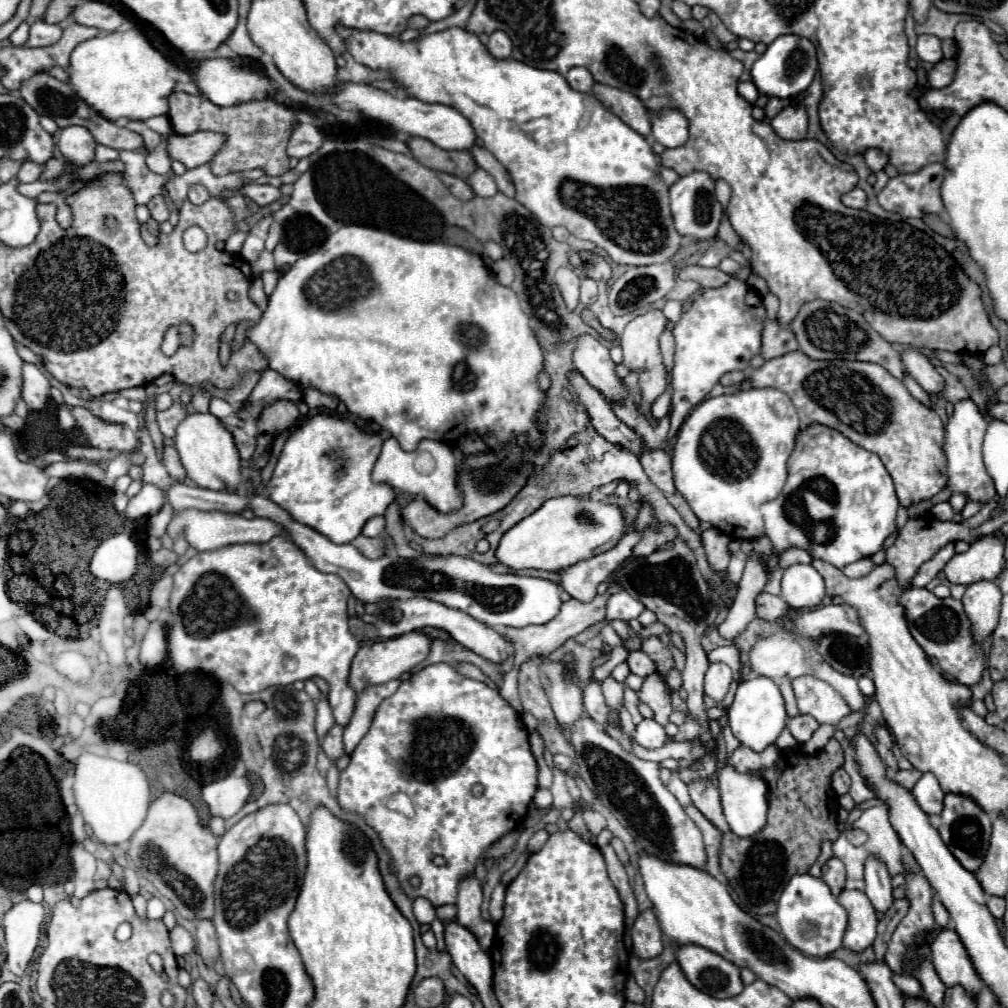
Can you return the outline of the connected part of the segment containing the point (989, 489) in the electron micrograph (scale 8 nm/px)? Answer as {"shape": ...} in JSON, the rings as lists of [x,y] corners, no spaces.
{"shape":[[[961,400],[955,404],[955,412],[945,426],[945,444],[943,444],[943,452],[947,458],[947,488],[953,494],[963,494],[971,502],[981,502],[981,504],[991,502],[997,494],[993,478],[985,470],[983,452],[981,452],[987,426],[989,424],[985,416],[977,410],[977,406],[971,400]]]}

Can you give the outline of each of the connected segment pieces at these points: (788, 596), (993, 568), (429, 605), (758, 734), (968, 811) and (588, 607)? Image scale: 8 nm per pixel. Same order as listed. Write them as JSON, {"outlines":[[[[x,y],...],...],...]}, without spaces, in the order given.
{"outlines":[[[[793,564],[781,580],[781,596],[795,610],[811,610],[825,598],[821,574],[811,564]]],[[[995,536],[979,538],[969,546],[967,552],[955,554],[947,562],[945,576],[951,584],[963,584],[963,586],[975,584],[979,580],[997,580],[1005,564],[1003,550],[1005,550],[1005,540],[999,540]]],[[[413,598],[413,600],[399,600],[399,602],[393,602],[391,604],[397,612],[399,612],[399,620],[397,622],[385,622],[385,618],[381,616],[377,620],[377,630],[379,630],[379,636],[381,638],[393,638],[393,636],[401,636],[401,634],[407,634],[415,628],[425,628],[425,626],[435,626],[435,628],[441,628],[445,632],[449,632],[449,636],[453,640],[457,640],[461,646],[465,646],[467,650],[479,654],[481,658],[485,660],[491,660],[493,664],[503,664],[509,656],[509,642],[493,628],[487,628],[485,624],[469,618],[465,612],[459,612],[459,610],[453,610],[453,608],[447,608],[439,602],[433,602],[433,600],[427,600],[427,598]]],[[[755,676],[751,680],[745,680],[739,684],[733,704],[729,706],[729,726],[733,730],[733,736],[753,752],[763,752],[767,746],[775,744],[779,734],[785,728],[787,714],[783,696],[777,688],[777,684],[765,676]]],[[[947,794],[945,806],[943,806],[943,812],[941,812],[939,834],[945,842],[945,846],[951,850],[951,854],[959,860],[959,864],[969,872],[977,872],[981,868],[985,854],[987,854],[987,848],[989,848],[991,818],[971,798],[959,796],[959,794]]],[[[609,582],[609,590],[605,594],[597,594],[593,602],[589,604],[583,604],[575,598],[571,598],[569,602],[565,602],[559,610],[559,614],[549,620],[547,624],[541,624],[541,626],[525,626],[525,628],[505,628],[503,630],[503,636],[511,642],[511,648],[513,648],[513,658],[515,658],[515,666],[521,666],[523,662],[527,660],[535,660],[535,658],[547,658],[553,650],[557,650],[559,646],[563,646],[567,640],[575,638],[577,634],[581,634],[585,628],[601,622],[605,618],[605,602],[607,598],[617,592],[619,586],[615,582]]]]}

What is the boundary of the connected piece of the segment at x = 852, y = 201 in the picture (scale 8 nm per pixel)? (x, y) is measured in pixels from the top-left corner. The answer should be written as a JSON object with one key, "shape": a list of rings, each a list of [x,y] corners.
{"shape":[[[853,188],[853,190],[845,192],[845,194],[841,196],[841,200],[843,200],[843,204],[849,206],[849,208],[865,208],[867,196],[865,196],[865,192],[863,192],[861,188]]]}

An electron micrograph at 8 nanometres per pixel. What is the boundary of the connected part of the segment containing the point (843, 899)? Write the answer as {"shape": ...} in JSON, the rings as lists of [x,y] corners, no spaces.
{"shape":[[[845,888],[837,900],[839,904],[843,904],[843,908],[849,914],[849,924],[843,936],[843,946],[853,952],[863,952],[875,940],[875,928],[877,928],[875,908],[861,890]]]}

